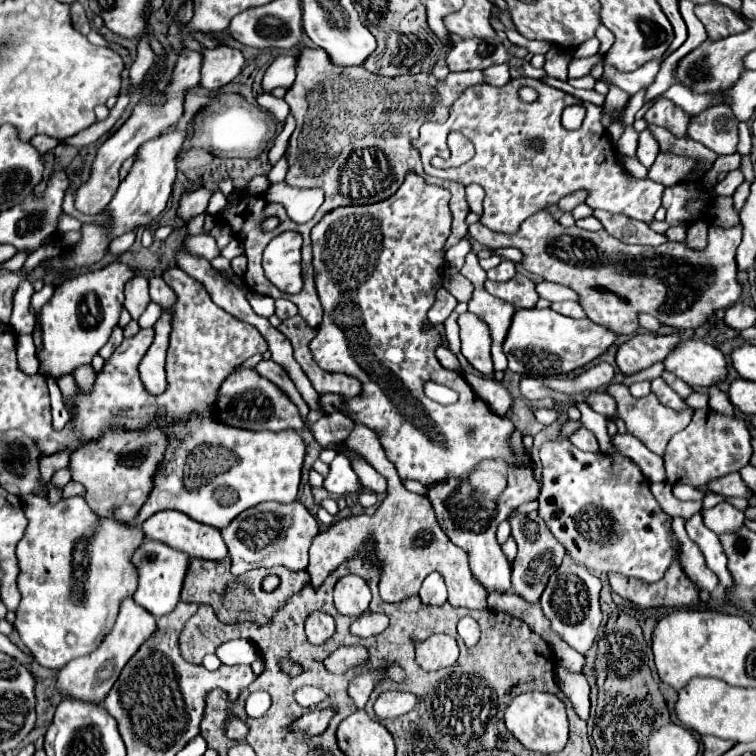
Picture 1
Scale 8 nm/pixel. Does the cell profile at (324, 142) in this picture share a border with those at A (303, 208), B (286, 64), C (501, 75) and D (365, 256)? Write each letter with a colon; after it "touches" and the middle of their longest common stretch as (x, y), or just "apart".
A: touches (308, 187)
B: touches (295, 74)
C: touches (483, 76)
D: touches (396, 191)

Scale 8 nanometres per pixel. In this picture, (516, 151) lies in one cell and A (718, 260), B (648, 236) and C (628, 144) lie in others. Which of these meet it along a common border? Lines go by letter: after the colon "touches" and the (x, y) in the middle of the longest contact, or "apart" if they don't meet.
A: touches (518, 227)
B: touches (622, 214)
C: touches (616, 150)

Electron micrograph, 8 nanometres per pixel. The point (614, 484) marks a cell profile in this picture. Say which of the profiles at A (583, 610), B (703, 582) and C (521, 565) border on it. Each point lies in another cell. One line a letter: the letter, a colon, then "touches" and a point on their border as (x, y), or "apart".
A: touches (582, 566)
B: touches (677, 538)
C: touches (552, 533)

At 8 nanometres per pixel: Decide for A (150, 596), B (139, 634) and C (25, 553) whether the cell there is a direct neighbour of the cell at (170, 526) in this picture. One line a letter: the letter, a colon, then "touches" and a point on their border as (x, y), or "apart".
A: touches (171, 546)
B: apart
C: touches (143, 532)

